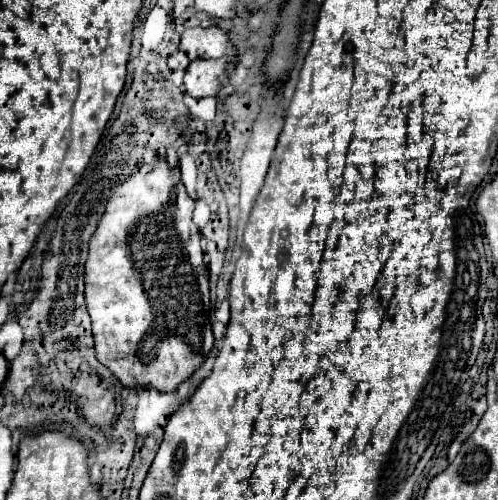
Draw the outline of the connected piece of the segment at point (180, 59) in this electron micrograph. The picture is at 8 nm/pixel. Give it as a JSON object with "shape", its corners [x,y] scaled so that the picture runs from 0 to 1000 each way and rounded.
{"shape":[[[351,102],[351,106],[343,106],[339,110],[339,134],[351,142],[351,138],[376,138],[376,130],[380,130],[380,118],[376,118],[376,110],[367,106],[367,102]]]}

